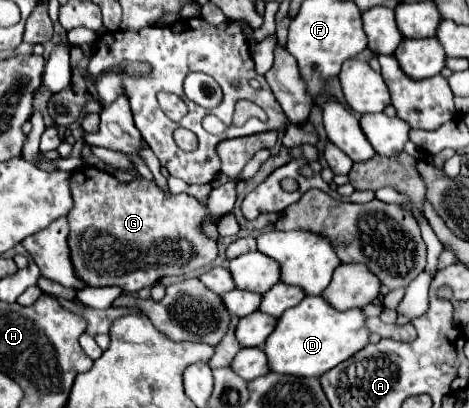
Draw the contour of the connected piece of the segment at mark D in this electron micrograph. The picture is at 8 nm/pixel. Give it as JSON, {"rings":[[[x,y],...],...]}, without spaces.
{"rings":[[[307,296],[301,304],[285,310],[285,314],[277,322],[277,328],[263,344],[271,372],[307,378],[323,376],[327,370],[345,362],[365,344],[369,344],[371,332],[365,320],[367,316],[363,314],[361,308],[339,312],[321,296]]]}

